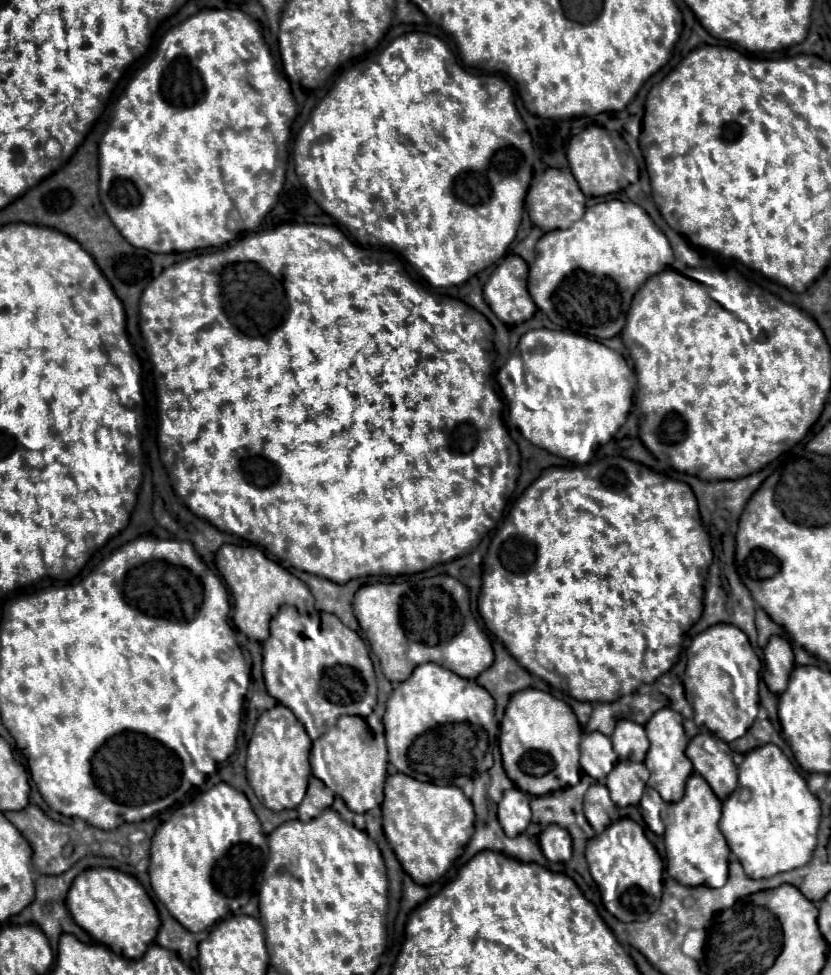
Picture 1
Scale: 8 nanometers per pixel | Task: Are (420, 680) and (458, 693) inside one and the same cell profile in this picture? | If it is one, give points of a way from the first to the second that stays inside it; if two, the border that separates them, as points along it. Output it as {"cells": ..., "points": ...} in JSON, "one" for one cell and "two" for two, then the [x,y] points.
{"cells":"one","points":[[446,690]]}

